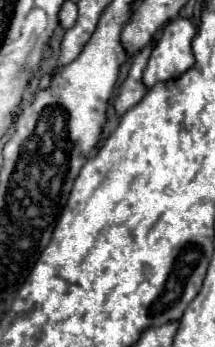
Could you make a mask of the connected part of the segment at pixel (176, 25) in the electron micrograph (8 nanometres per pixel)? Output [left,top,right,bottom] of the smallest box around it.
[144,17,196,87]

